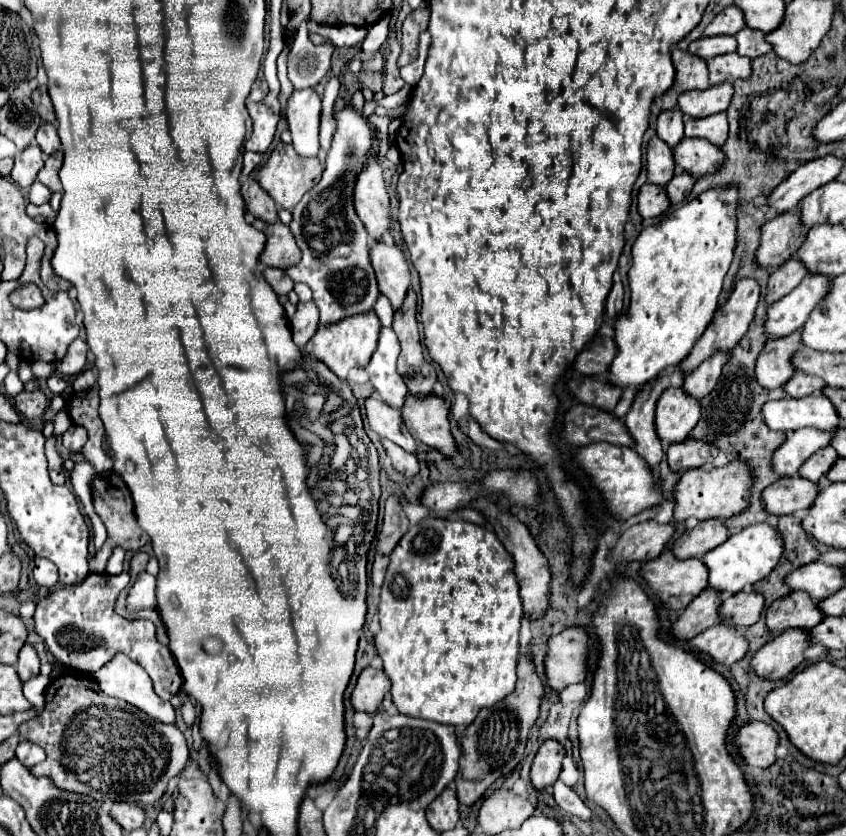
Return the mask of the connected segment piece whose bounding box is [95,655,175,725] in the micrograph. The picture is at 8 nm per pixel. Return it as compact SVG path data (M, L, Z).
M115 655L95 673L95 679L103 693L127 701L165 725L175 725L173 709L167 707L167 701L161 701L155 691L151 691L149 675L129 657Z

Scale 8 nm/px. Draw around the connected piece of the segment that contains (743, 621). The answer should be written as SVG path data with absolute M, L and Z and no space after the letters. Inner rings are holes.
M745 589L743 593L737 593L735 597L723 599L723 605L719 607L719 613L723 615L723 623L733 627L749 627L757 623L761 609L763 609L763 597L751 589Z

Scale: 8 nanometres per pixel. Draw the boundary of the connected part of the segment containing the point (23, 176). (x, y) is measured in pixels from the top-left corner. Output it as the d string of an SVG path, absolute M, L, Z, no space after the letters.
M29 145L23 153L15 157L15 165L11 171L11 179L21 187L29 189L31 183L35 181L37 173L43 167L43 151L37 145Z

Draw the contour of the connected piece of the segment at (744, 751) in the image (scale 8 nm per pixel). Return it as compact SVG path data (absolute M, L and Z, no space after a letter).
M749 721L735 733L735 749L749 767L769 767L775 761L777 733L761 721Z

